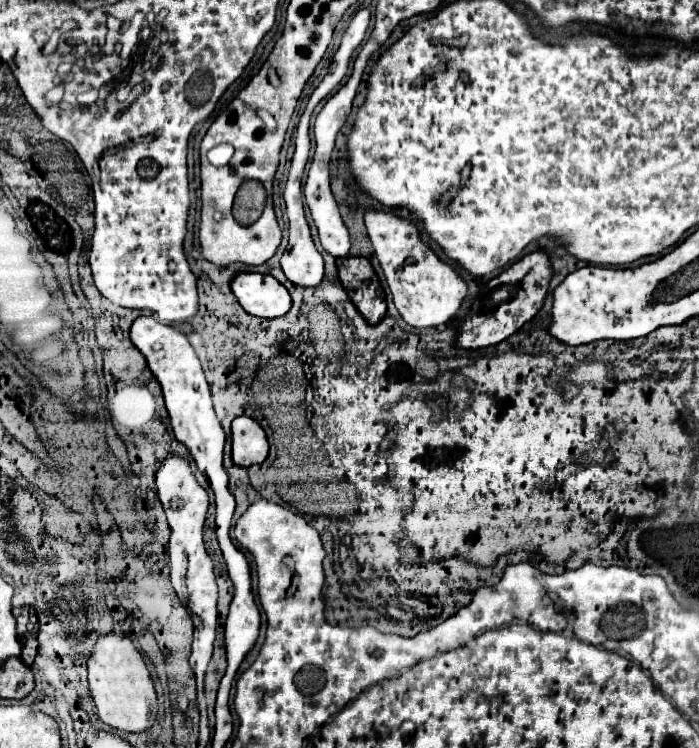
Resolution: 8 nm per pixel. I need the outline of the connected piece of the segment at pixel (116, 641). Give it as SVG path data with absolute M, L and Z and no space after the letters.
M107 634L101 636L89 662L89 688L99 710L101 722L123 732L145 732L157 720L157 694L153 678L143 662L141 652L133 646L129 636Z

